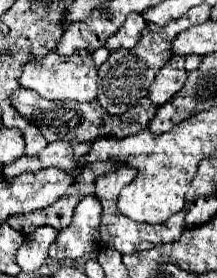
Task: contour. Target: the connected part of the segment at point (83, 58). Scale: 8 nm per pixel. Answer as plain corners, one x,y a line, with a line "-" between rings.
76,51
70,57
64,57
64,55
58,55
58,53
50,53
46,57
42,57
42,59
28,61
22,67
22,75
20,75
18,83
24,89
38,91
40,97
44,97
44,99
94,101
96,99
96,79
98,79
98,67
94,65
92,53

